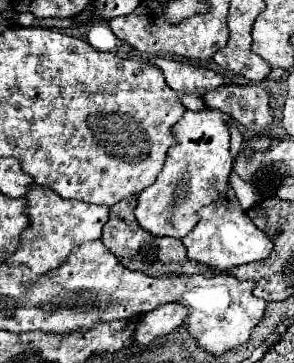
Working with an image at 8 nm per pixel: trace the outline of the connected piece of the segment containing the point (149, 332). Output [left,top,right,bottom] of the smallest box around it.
[134,304,186,346]

